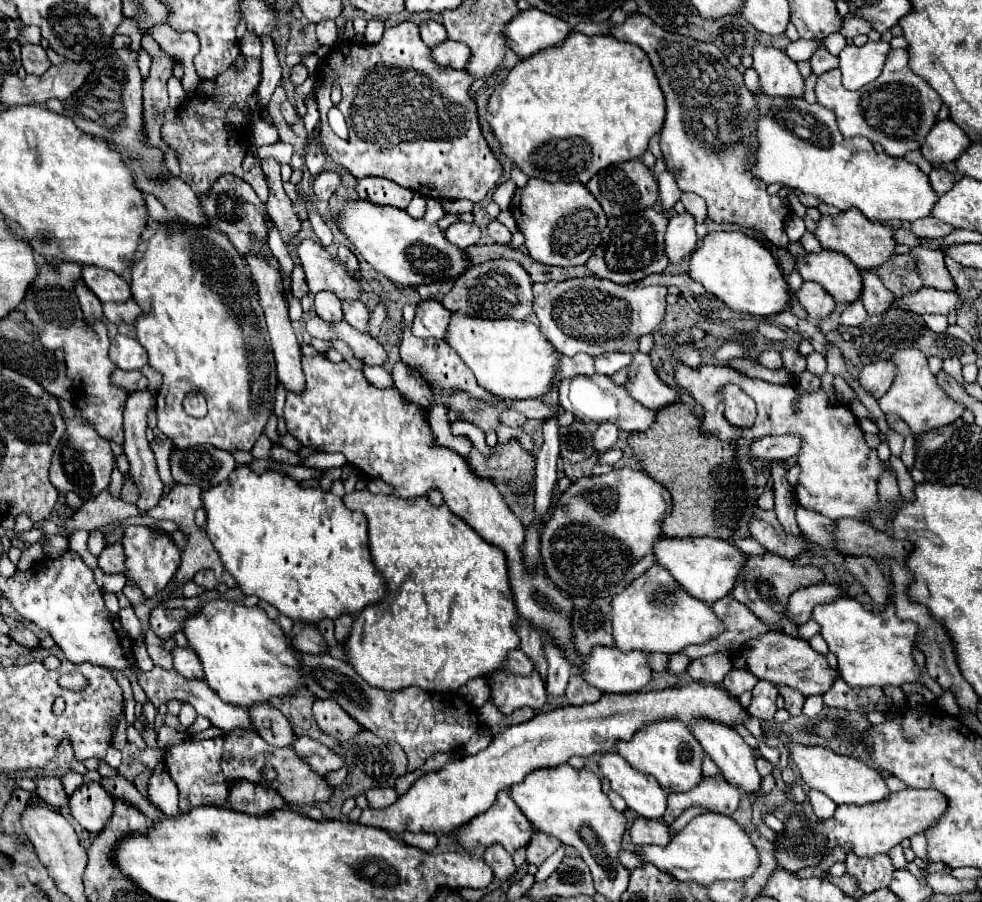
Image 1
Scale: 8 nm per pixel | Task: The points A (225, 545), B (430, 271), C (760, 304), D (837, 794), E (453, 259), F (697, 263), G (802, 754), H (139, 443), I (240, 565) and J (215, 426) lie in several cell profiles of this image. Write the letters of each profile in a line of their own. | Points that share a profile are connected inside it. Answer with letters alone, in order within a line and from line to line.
A I
B E
C F
D G
H
J

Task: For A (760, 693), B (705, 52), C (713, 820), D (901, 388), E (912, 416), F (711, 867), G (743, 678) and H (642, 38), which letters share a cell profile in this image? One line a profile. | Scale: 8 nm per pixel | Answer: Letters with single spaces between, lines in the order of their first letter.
A
B H
C F
D E
G

